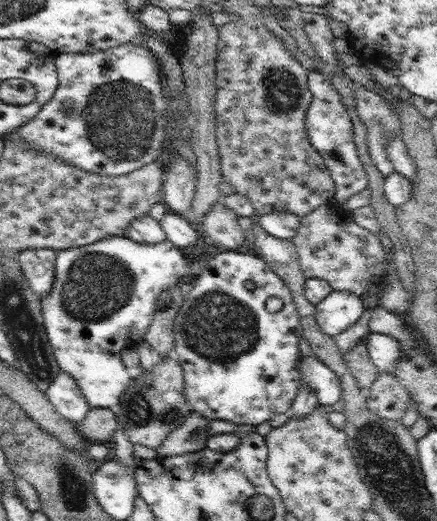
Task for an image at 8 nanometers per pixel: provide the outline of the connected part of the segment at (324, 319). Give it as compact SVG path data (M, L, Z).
M333 291L315 305L315 320L331 337L340 335L365 313L361 297L349 291Z

